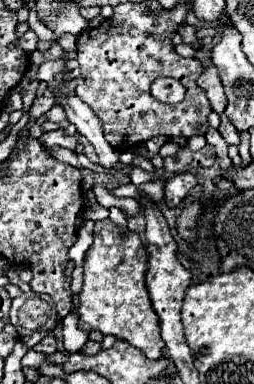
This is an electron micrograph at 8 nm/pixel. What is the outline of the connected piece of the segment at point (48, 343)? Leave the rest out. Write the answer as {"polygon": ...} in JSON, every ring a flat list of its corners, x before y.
{"polygon":[[50,333,48,337,44,337,38,345,34,345,32,347,34,351,38,351,38,353,44,353,44,355,52,355,54,351,56,351,56,339,54,339,54,335]]}

